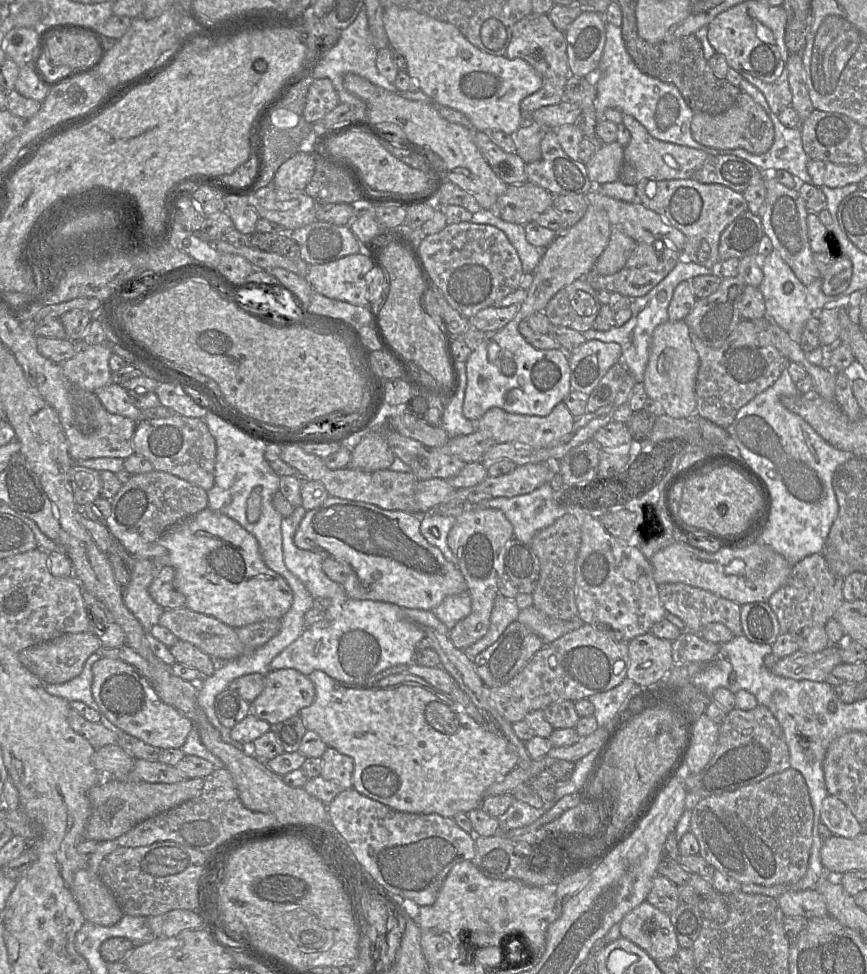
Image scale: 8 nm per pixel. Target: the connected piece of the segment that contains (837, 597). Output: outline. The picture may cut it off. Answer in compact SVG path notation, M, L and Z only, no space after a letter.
M822 553L809 555L792 565L786 583L774 592L768 603L779 622L781 633L800 633L811 626L825 626L844 601L844 578L835 574Z

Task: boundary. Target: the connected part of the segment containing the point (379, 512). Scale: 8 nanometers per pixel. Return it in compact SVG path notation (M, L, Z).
M329 496L320 506L305 512L293 541L300 549L332 557L340 562L348 574L341 585L350 598L433 611L446 597L466 592L467 585L458 567L446 560L442 552L422 536L420 523L420 515Z

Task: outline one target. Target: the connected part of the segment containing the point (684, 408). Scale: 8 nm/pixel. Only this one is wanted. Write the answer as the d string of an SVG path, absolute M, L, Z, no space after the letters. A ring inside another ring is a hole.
M684 320L667 321L653 332L648 363L644 372L644 390L647 396L659 402L664 413L672 418L687 418L696 413L695 384L700 359Z

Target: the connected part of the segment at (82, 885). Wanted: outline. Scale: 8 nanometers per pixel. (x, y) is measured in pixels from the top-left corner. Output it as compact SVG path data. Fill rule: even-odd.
M82 868L74 874L71 891L86 921L100 926L113 926L124 915L98 874L88 868Z

